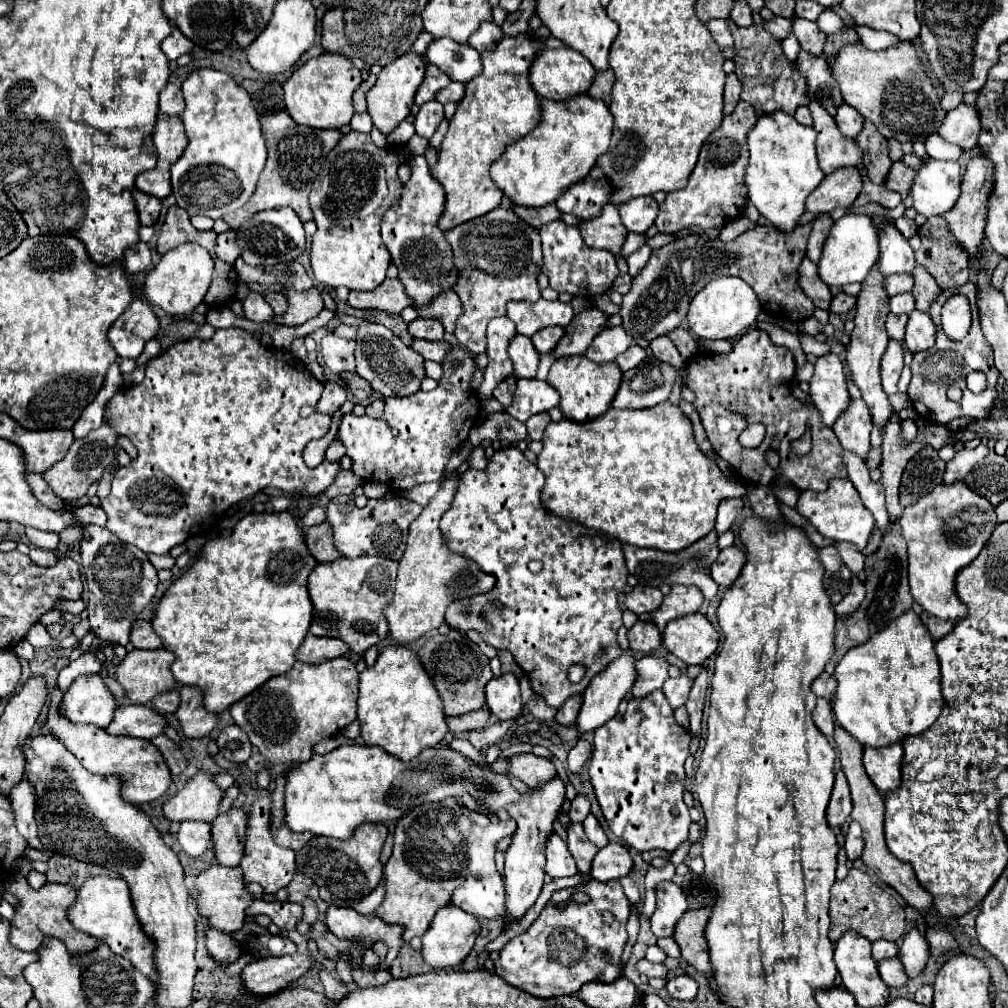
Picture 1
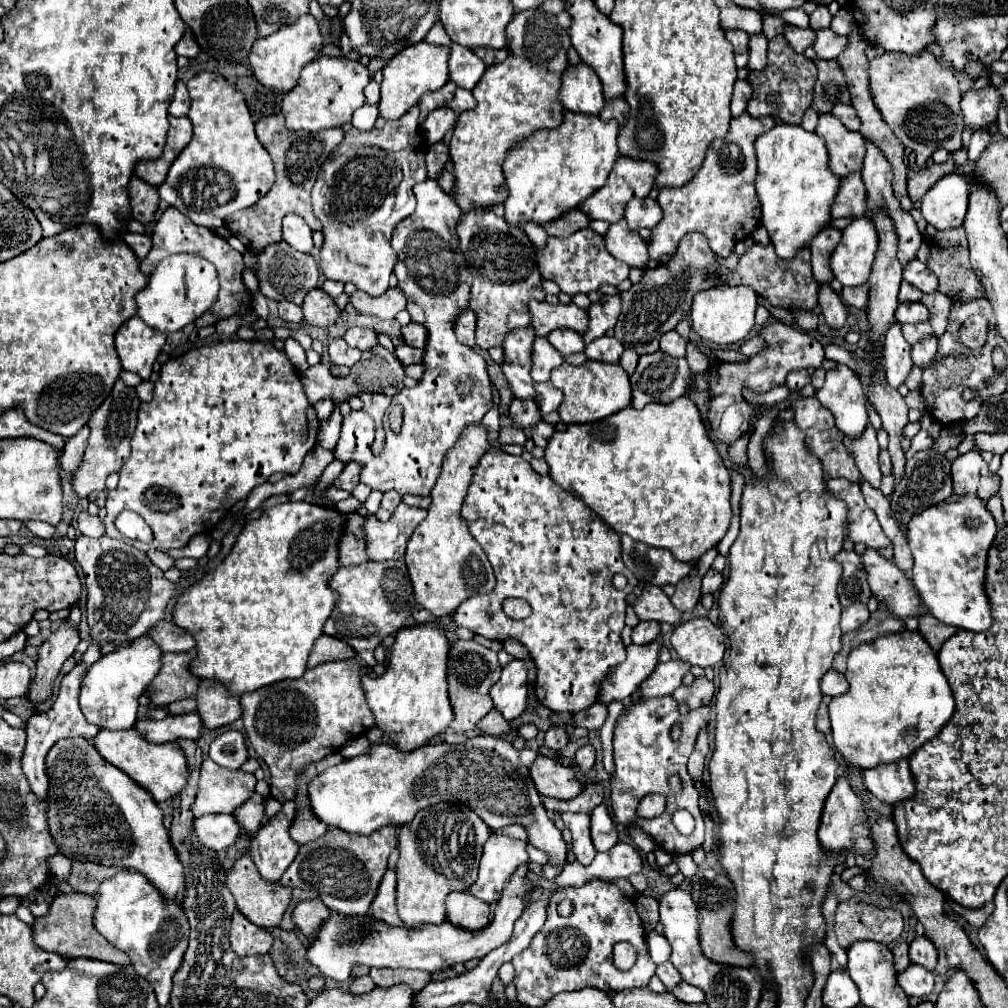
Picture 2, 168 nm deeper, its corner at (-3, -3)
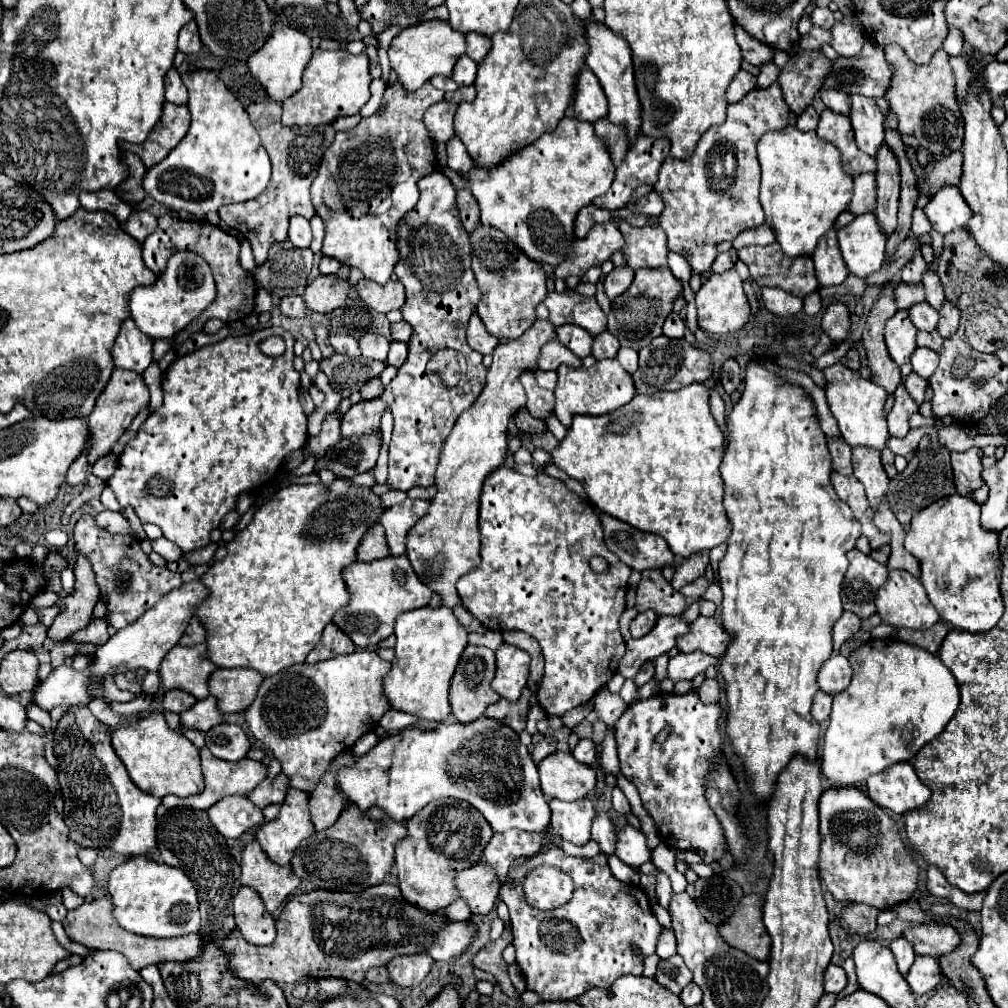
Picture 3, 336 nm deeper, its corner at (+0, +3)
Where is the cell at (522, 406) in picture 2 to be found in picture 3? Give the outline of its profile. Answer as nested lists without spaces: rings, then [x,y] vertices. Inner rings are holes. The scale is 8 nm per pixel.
[[[521,408],[519,414],[515,414],[515,424],[517,424],[517,428],[519,428],[521,432],[527,432],[527,434],[533,434],[533,432],[541,432],[541,430],[545,430],[543,420],[533,418],[533,416],[529,414],[527,408]]]

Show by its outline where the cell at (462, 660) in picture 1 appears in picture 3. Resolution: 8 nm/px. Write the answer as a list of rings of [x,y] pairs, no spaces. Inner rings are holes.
[[[469,644],[459,658],[457,670],[455,670],[453,680],[451,680],[451,690],[449,690],[449,702],[451,702],[453,716],[461,724],[469,724],[469,722],[481,718],[485,714],[485,708],[501,698],[491,688],[493,676],[495,676],[495,652],[485,648],[485,646],[471,646]]]

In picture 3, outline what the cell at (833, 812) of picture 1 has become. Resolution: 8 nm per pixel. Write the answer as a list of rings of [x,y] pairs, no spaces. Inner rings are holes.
[[[829,788],[821,794],[819,834],[819,874],[835,900],[861,902],[877,910],[887,910],[911,898],[917,888],[917,866],[901,842],[899,828],[887,810],[873,804],[857,788]]]

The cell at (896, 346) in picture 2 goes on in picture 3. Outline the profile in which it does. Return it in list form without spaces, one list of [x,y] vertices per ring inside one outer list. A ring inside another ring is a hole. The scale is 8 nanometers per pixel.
[[[897,310],[895,316],[885,324],[885,344],[897,366],[907,364],[911,352],[917,348],[915,334],[917,328],[911,324],[907,310]]]

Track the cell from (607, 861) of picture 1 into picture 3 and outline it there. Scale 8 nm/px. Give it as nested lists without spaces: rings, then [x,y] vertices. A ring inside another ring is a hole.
[[[625,826],[617,832],[617,848],[615,856],[631,868],[639,868],[651,858],[651,850],[647,848],[645,834],[635,830],[633,826]]]

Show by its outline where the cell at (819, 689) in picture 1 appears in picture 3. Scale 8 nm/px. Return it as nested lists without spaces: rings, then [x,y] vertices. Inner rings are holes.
[[[833,654],[819,670],[817,682],[819,688],[827,694],[837,694],[841,692],[849,682],[851,682],[851,666],[847,662],[845,656],[841,654]]]

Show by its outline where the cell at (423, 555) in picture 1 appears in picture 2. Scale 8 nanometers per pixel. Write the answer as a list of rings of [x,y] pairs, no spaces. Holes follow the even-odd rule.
[[[482,424],[464,428],[464,434],[460,434],[456,446],[452,446],[452,450],[448,450],[444,456],[440,478],[436,480],[436,486],[430,494],[432,504],[428,508],[428,516],[416,526],[412,538],[408,540],[406,566],[412,578],[416,602],[430,610],[436,618],[454,614],[458,604],[474,594],[486,594],[494,590],[496,580],[492,566],[460,514],[462,502],[474,476],[474,468],[490,448],[492,442],[488,438],[488,430]]]

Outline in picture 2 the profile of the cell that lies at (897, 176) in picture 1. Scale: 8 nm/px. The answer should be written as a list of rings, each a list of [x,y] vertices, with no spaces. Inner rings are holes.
[[[944,162],[944,164],[932,164],[930,168],[922,168],[918,172],[910,170],[908,172],[908,194],[912,202],[922,200],[922,196],[930,190],[930,186],[934,186],[940,178],[944,178],[944,174],[952,174],[956,172],[956,164],[954,162]]]

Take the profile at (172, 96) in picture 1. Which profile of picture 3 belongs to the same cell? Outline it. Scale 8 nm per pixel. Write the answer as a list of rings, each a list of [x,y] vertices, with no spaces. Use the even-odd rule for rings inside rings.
[[[171,68],[165,78],[165,100],[171,104],[187,104],[187,88],[175,68]]]

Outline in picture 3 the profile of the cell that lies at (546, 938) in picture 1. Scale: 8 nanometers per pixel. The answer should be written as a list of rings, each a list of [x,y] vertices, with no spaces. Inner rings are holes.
[[[551,846],[547,852],[533,856],[531,860],[509,870],[509,876],[515,880],[515,890],[507,886],[499,892],[499,898],[509,906],[511,914],[511,930],[513,930],[513,946],[517,950],[517,964],[525,976],[527,990],[533,990],[541,996],[541,1000],[575,1000],[591,988],[609,988],[617,978],[633,974],[643,974],[643,960],[631,952],[631,946],[639,946],[645,956],[655,952],[655,940],[659,936],[661,924],[655,920],[651,912],[651,904],[647,894],[639,886],[629,886],[619,882],[607,864],[607,856],[599,854],[595,858],[571,858],[559,846]],[[537,866],[553,866],[567,872],[575,884],[573,898],[553,910],[539,910],[527,904],[523,894],[523,882],[529,870]]]

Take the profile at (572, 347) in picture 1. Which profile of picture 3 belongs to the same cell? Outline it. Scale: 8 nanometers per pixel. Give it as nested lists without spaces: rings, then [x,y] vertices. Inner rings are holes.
[[[627,266],[625,268],[615,268],[609,276],[605,276],[605,294],[609,300],[615,300],[619,294],[623,294],[629,284],[633,282],[633,270],[629,270]]]

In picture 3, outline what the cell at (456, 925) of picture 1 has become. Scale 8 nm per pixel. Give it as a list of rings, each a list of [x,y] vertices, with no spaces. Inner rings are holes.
[[[477,864],[465,872],[459,872],[455,878],[455,886],[459,898],[469,904],[473,916],[487,916],[493,910],[499,888],[489,868],[481,868],[481,864]]]

